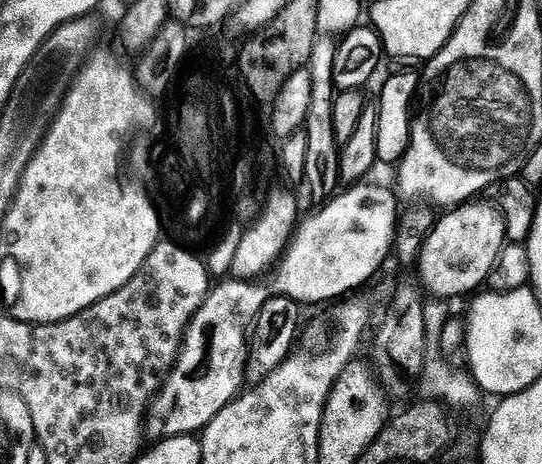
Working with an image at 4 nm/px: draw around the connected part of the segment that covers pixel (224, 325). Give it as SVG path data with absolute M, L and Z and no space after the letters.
M229 278L212 289L203 306L195 314L195 318L185 333L184 344L177 362L169 373L154 399L147 416L147 432L153 438L168 438L170 436L191 436L204 433L205 428L219 414L237 399L242 391L241 383L246 383L246 368L248 366L251 345L251 333L254 331L257 318L266 302L267 293L256 288L256 283L248 280Z

